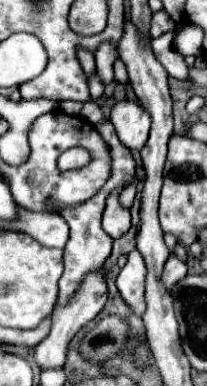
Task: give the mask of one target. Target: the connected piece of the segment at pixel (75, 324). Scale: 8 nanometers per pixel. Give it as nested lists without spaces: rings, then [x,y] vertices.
[[[99,267],[99,269],[93,269],[91,273],[87,273],[87,277],[83,277],[79,289],[69,297],[69,301],[67,301],[65,305],[57,305],[57,307],[53,309],[53,315],[51,315],[51,331],[49,331],[49,335],[35,347],[35,361],[37,361],[37,365],[39,365],[41,369],[47,369],[47,367],[63,367],[69,341],[73,339],[73,335],[75,335],[83,325],[87,325],[91,319],[97,317],[97,313],[103,309],[105,301],[107,301],[105,269]]]

